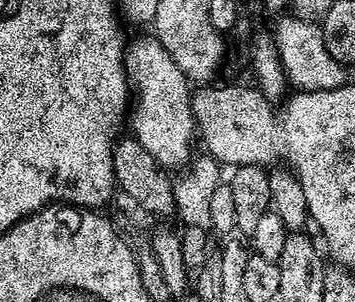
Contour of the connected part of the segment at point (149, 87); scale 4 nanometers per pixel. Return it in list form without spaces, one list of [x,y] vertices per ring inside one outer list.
[[[153,35],[128,42],[125,73],[129,76],[130,86],[135,94],[131,105],[132,136],[143,143],[143,147],[147,147],[147,151],[151,151],[151,155],[166,170],[177,171],[187,166],[195,153],[195,118],[189,78],[183,75],[183,71],[179,71],[179,63],[175,63],[175,59],[167,55],[163,43]]]

